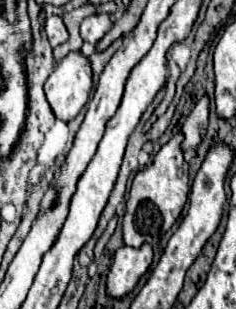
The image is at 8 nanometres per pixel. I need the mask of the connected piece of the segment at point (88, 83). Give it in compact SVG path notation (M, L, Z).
M70 52L48 76L44 84L46 98L56 120L72 120L88 102L92 90L92 70L88 58Z

